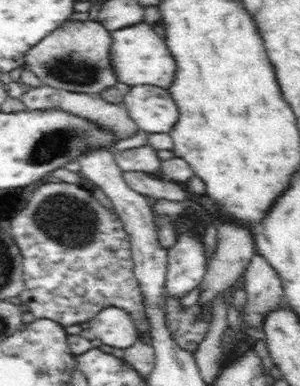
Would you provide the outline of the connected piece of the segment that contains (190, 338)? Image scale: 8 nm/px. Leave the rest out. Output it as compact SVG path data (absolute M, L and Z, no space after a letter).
M172 297L168 301L168 309L165 313L165 321L169 329L169 335L172 335L173 341L177 345L182 345L185 351L194 351L199 347L202 337L206 336L206 323L194 323L194 309L188 311L178 311L178 301Z

